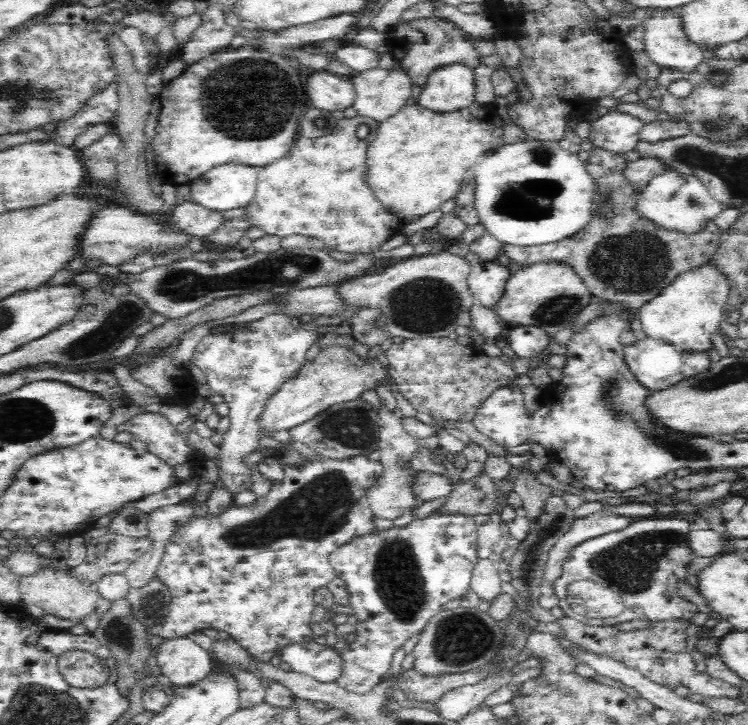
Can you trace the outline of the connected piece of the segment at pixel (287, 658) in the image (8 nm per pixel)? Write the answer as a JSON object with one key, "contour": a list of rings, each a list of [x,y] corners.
{"contour":[[[313,641],[288,643],[278,649],[282,662],[290,665],[291,672],[308,676],[320,683],[337,682],[340,678],[341,660],[330,645]]]}

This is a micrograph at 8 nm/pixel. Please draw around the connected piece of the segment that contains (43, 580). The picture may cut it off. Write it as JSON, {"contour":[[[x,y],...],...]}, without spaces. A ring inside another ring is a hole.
{"contour":[[[44,568],[42,572],[36,572],[34,576],[20,577],[19,598],[30,604],[39,613],[56,616],[60,620],[72,620],[76,624],[82,624],[84,618],[96,612],[96,602],[100,598],[99,592],[78,581],[68,570],[54,570]]]}

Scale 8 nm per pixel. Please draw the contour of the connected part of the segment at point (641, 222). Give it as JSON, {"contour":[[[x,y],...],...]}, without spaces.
{"contour":[[[596,146],[589,151],[588,161],[585,162],[588,174],[594,179],[598,191],[602,193],[600,196],[603,202],[606,200],[605,193],[610,193],[608,196],[614,213],[614,222],[608,222],[604,214],[599,214],[595,210],[591,224],[582,233],[574,234],[573,238],[540,246],[506,244],[502,248],[504,254],[511,262],[522,267],[540,262],[569,264],[575,268],[594,297],[604,301],[621,302],[633,309],[639,309],[660,294],[660,291],[680,272],[698,268],[714,258],[723,234],[714,222],[710,222],[699,234],[684,236],[656,230],[650,221],[634,213],[634,204],[638,202],[642,192],[634,191],[634,188],[630,188],[623,179],[622,171],[626,163],[628,161],[623,155]]]}

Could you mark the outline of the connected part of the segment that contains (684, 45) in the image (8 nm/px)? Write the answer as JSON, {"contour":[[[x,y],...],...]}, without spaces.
{"contour":[[[650,8],[650,16],[643,21],[642,28],[644,28],[645,52],[650,62],[658,66],[676,67],[682,71],[692,72],[704,58],[704,49],[686,36],[680,8]]]}

